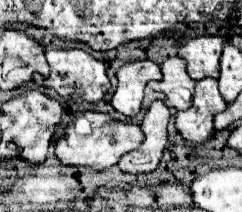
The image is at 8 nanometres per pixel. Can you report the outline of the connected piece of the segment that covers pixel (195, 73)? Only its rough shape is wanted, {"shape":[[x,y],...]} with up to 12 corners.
{"shape":[[190,39],[178,55],[192,79],[218,77],[224,39]]}

